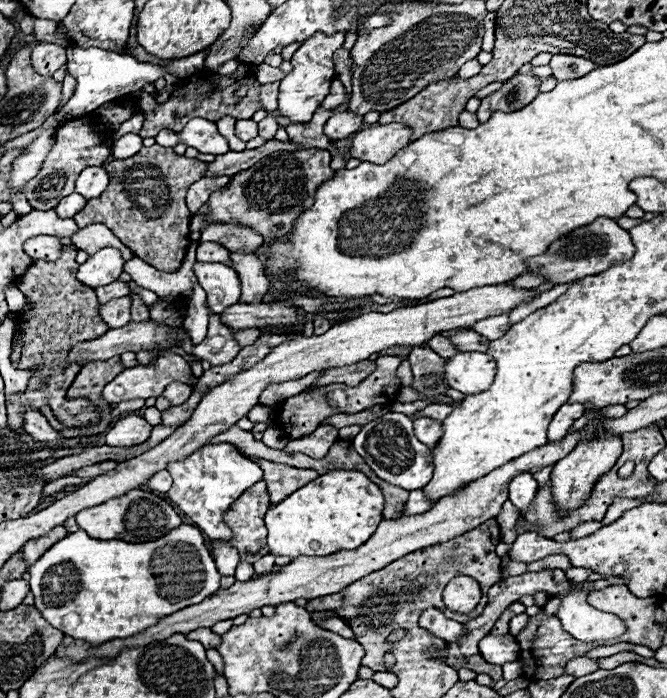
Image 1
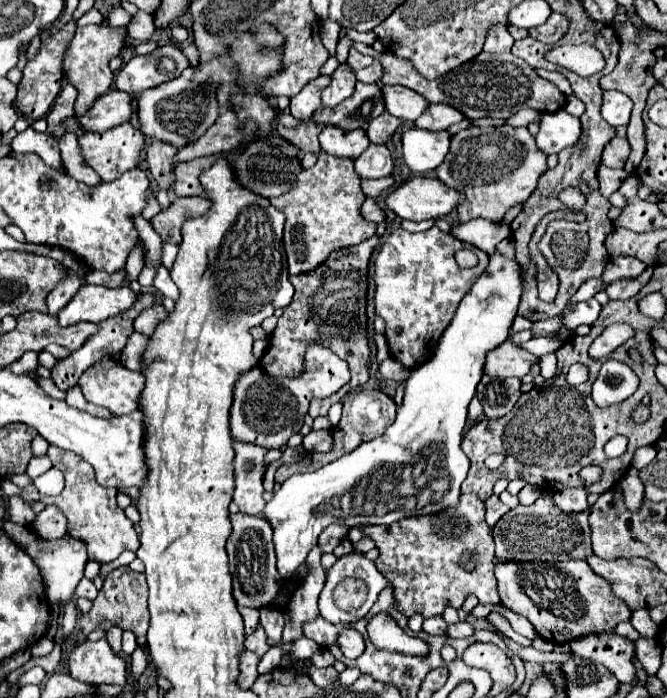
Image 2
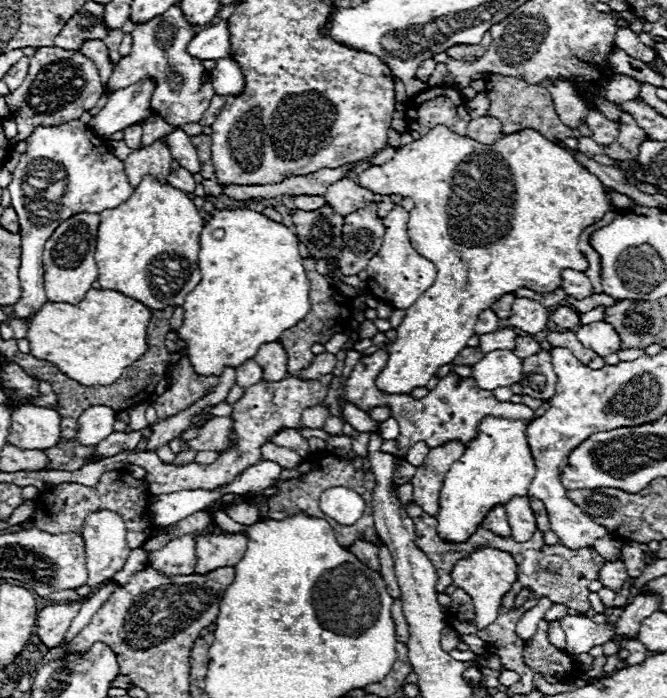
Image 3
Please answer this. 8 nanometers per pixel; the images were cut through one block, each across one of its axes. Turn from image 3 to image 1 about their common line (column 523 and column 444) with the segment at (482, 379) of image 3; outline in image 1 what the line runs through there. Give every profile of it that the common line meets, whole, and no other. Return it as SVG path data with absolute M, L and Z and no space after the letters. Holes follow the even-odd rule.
M458 352L446 360L446 382L462 394L488 390L496 376L496 362L484 352Z

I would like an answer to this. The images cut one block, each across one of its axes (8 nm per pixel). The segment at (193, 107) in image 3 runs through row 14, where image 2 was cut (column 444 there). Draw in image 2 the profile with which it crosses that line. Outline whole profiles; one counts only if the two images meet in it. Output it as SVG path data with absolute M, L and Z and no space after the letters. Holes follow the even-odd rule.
M504 124L490 128L470 126L452 136L448 160L436 168L436 176L458 192L464 192L464 204L458 208L458 218L462 222L472 218L500 222L508 208L530 198L538 178L546 170L546 154L536 148L534 136L528 132L528 128L512 128Z

